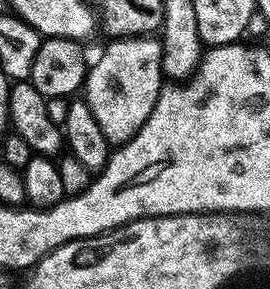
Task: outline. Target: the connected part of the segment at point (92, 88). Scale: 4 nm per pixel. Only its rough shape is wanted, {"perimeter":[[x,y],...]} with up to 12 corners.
{"perimeter":[[119,37],[87,68],[84,100],[117,147],[162,94],[162,42]]}

